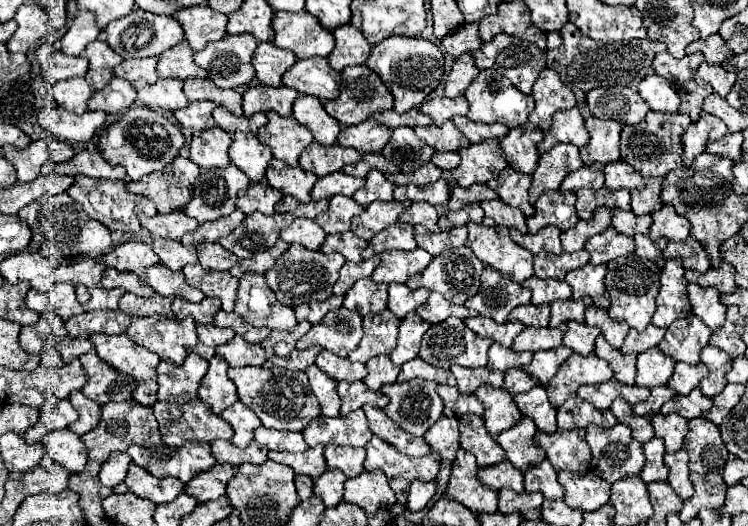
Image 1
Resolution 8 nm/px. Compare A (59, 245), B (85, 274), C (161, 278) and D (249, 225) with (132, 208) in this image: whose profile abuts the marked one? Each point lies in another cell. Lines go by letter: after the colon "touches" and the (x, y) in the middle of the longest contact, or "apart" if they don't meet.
A: touches (87, 212)
B: apart
C: apart
D: apart

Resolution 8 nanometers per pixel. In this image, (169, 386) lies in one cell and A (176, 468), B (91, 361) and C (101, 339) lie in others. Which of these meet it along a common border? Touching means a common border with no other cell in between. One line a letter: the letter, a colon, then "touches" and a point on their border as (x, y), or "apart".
A: apart
B: apart
C: touches (155, 379)

